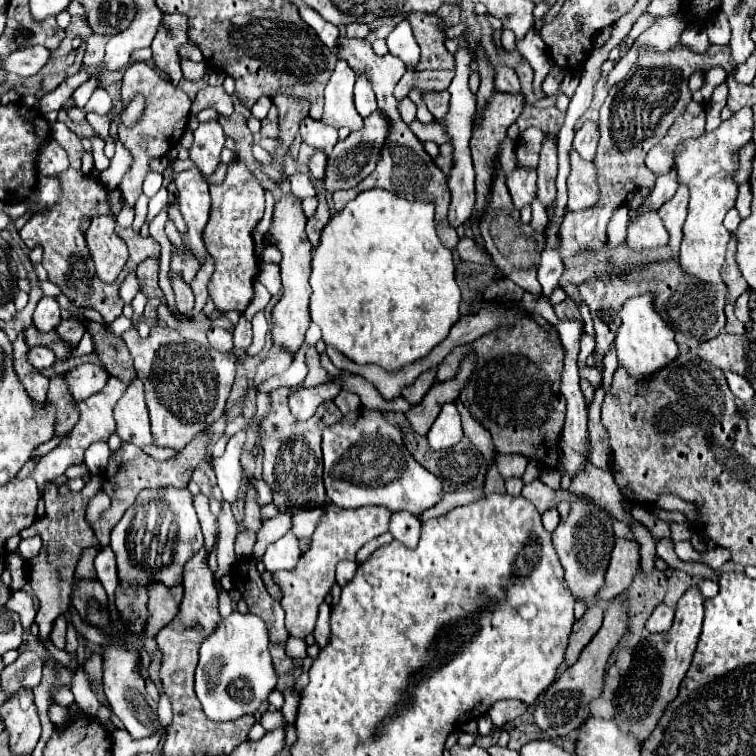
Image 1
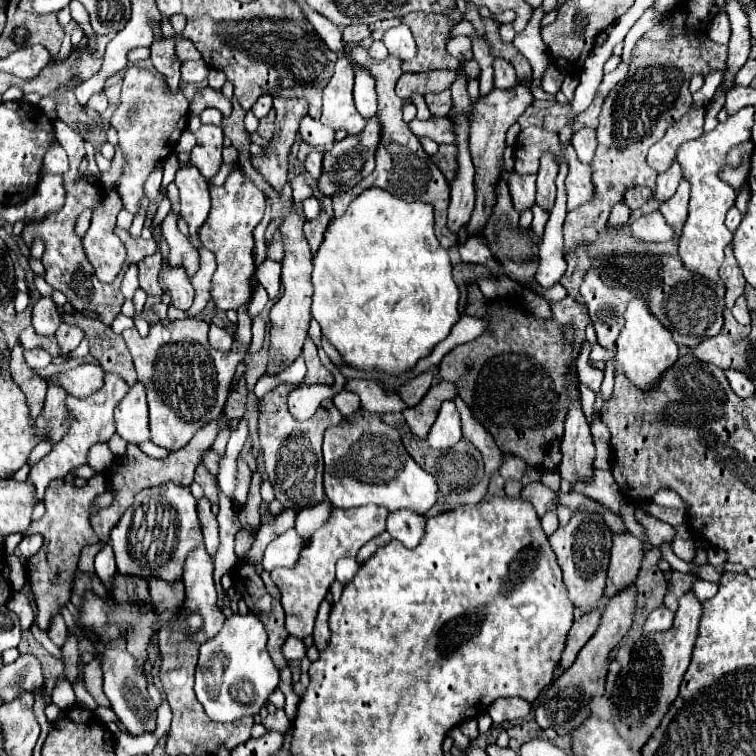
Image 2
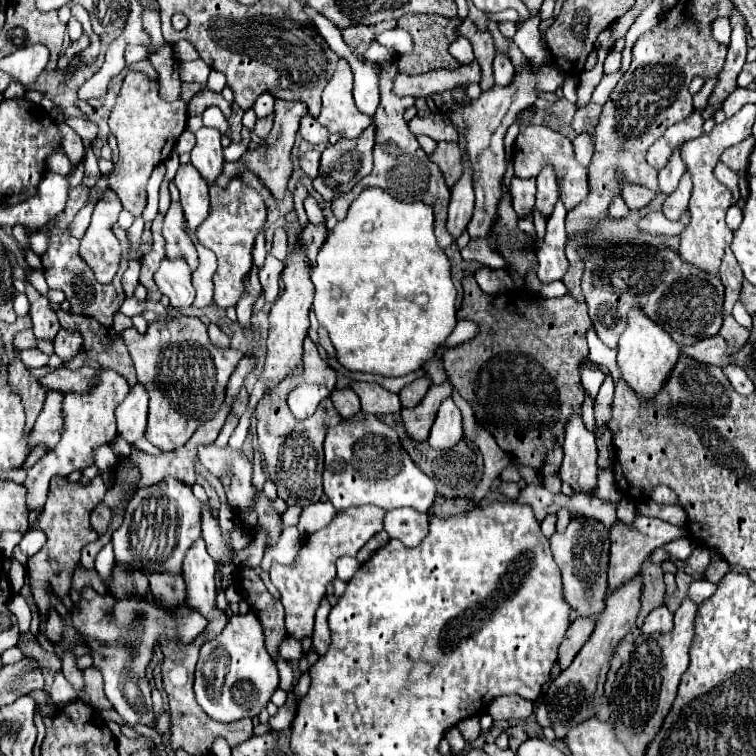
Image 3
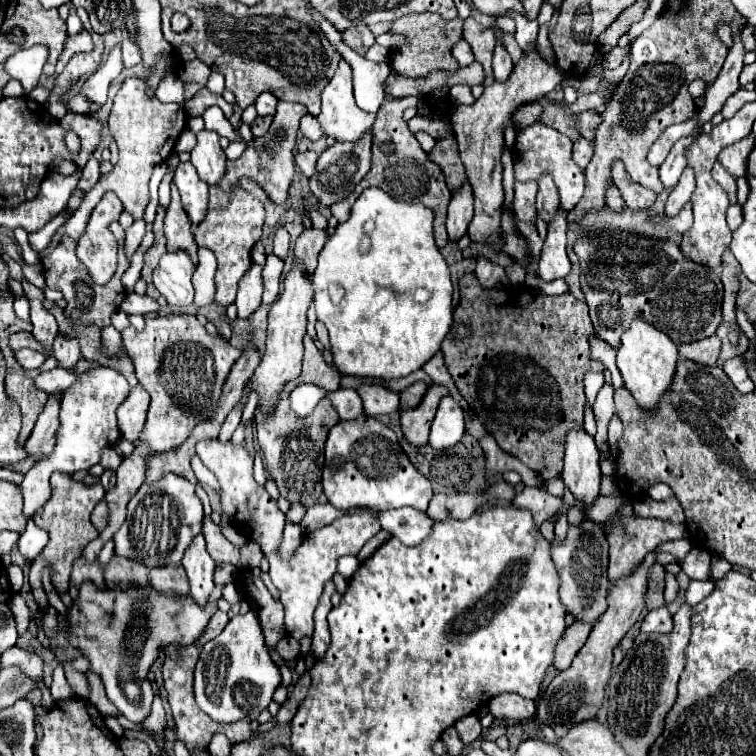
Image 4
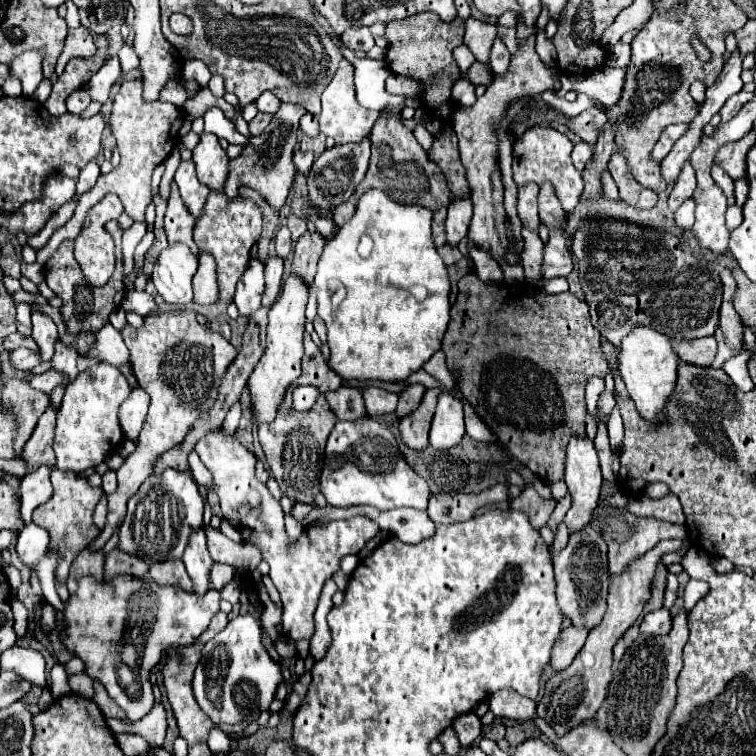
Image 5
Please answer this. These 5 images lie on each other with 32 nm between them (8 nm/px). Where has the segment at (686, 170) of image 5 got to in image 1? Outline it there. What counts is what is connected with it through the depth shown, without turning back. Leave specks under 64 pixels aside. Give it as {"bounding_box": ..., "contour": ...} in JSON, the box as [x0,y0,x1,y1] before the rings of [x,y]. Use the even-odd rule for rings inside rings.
{"bounding_box":[660,184,688,260],"contour":[[[680,184],[676,196],[672,200],[668,200],[666,204],[662,204],[660,208],[660,216],[664,220],[664,226],[670,232],[670,246],[674,248],[674,260],[678,258],[678,246],[682,240],[682,226],[686,220],[686,208],[688,208],[688,188],[684,184]]]}

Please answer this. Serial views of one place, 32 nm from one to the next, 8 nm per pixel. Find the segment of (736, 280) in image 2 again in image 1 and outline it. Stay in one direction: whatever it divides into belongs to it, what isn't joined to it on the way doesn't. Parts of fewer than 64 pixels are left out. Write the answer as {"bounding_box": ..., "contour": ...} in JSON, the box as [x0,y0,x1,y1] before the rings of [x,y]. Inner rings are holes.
{"bounding_box":[720,238,748,302],"contour":[[[732,238],[732,240],[728,242],[728,248],[726,248],[726,262],[724,262],[722,270],[720,270],[722,280],[724,280],[726,286],[728,286],[728,296],[726,296],[728,302],[736,302],[736,298],[738,298],[742,292],[748,290],[748,284],[746,284],[746,280],[744,280],[738,264],[736,264],[736,258],[734,258],[734,256],[736,256],[736,240]]]}

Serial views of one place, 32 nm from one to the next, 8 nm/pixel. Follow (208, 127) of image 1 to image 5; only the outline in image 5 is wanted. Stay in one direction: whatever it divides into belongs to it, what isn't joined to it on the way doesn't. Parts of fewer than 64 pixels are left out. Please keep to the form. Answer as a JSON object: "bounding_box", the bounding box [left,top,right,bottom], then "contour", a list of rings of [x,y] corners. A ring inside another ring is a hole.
{"bounding_box":[192,134,228,192],"contour":[[[202,134],[200,144],[194,148],[192,160],[196,162],[198,180],[214,192],[224,190],[224,182],[228,178],[228,154],[218,144],[214,134]]]}

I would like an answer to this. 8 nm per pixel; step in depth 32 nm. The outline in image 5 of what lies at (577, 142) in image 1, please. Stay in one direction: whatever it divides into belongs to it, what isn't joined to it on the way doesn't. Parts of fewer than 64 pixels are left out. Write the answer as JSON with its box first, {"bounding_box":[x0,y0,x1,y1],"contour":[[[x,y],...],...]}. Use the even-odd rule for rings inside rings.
{"bounding_box":[572,142,592,170],"contour":[[[584,142],[580,144],[574,144],[574,150],[572,150],[572,164],[576,170],[584,170],[586,168],[586,162],[592,158],[592,148]]]}

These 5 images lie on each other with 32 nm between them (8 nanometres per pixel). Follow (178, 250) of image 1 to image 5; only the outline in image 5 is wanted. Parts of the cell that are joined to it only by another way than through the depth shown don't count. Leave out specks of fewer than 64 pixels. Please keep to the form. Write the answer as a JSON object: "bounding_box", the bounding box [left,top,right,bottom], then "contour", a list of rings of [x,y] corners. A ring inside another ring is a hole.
{"bounding_box":[164,182,198,252],"contour":[[[172,182],[170,184],[170,198],[168,198],[168,210],[166,210],[166,216],[164,216],[164,228],[166,228],[166,236],[168,236],[168,242],[176,242],[180,240],[182,244],[188,244],[192,248],[192,252],[198,252],[196,250],[196,244],[192,240],[192,230],[194,230],[194,218],[192,214],[188,212],[186,204],[182,202],[180,198],[180,192],[176,188],[176,184]]]}

